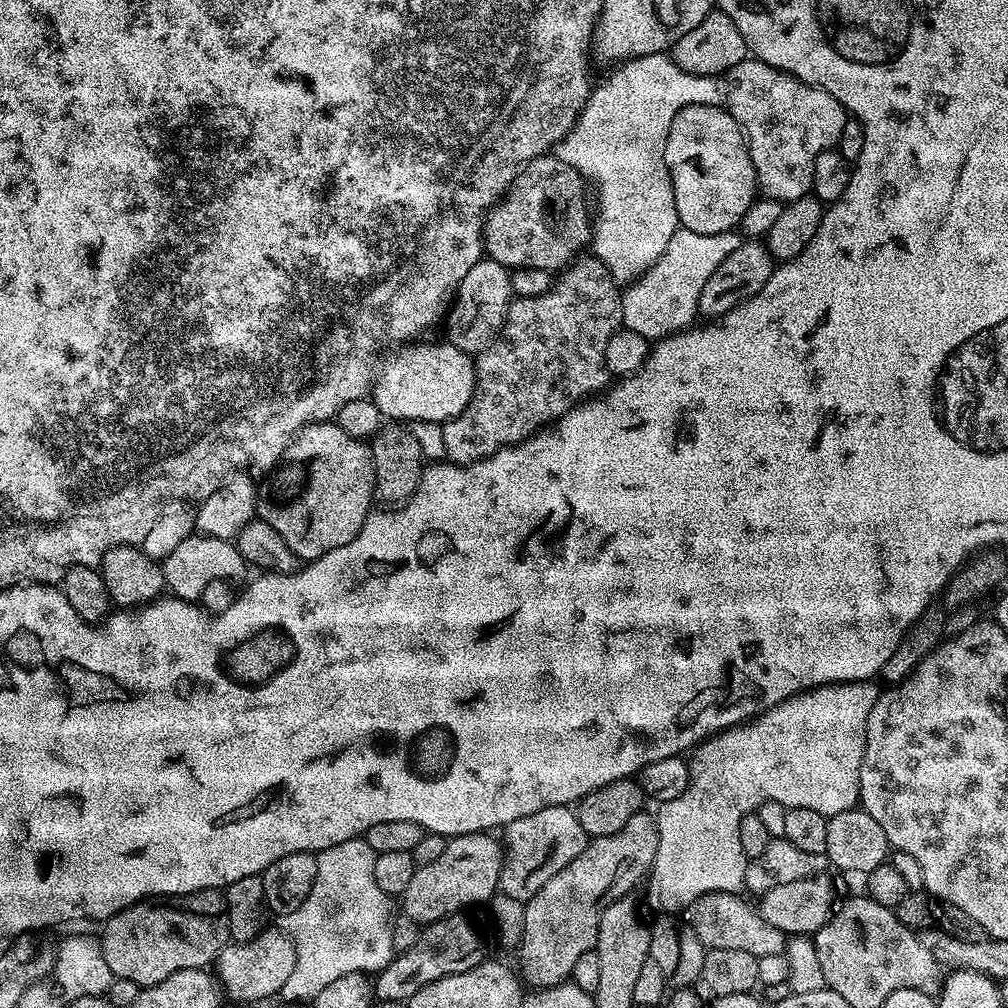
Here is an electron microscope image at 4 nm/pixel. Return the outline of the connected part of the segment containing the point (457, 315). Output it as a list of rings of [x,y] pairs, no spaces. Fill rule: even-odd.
[[[482,258],[470,268],[462,282],[456,297],[446,314],[447,343],[455,346],[468,355],[479,354],[488,347],[501,333],[504,327],[505,316],[514,299],[511,288],[511,271],[500,263]]]

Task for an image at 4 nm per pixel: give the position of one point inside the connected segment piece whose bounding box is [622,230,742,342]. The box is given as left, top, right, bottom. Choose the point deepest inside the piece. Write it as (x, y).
(662, 301)

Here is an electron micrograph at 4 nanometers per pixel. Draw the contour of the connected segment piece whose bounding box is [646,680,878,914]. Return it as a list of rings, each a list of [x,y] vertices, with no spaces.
[[[848,680],[844,684],[823,684],[820,688],[809,688],[806,692],[799,692],[784,700],[778,706],[766,710],[761,716],[749,720],[747,724],[737,724],[735,728],[726,728],[723,732],[709,736],[708,739],[696,745],[690,756],[690,786],[686,794],[678,794],[678,798],[670,798],[670,802],[660,804],[655,809],[656,825],[658,826],[658,850],[654,854],[654,862],[646,877],[648,884],[648,904],[656,914],[680,914],[704,894],[711,892],[735,892],[745,891],[744,875],[748,859],[742,854],[742,842],[738,842],[738,826],[746,814],[755,812],[762,806],[762,802],[778,802],[784,808],[797,808],[803,806],[806,810],[818,810],[823,816],[833,816],[843,812],[853,811],[860,799],[860,771],[862,770],[862,758],[866,750],[866,722],[870,718],[870,710],[874,710],[874,702],[878,695],[872,680]]]

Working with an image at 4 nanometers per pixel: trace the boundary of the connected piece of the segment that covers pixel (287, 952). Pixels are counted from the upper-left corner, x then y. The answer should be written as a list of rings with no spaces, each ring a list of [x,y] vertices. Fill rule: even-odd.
[[[265,927],[264,931],[258,934],[258,938],[241,944],[229,942],[220,951],[219,975],[231,999],[232,996],[236,1000],[264,1000],[267,996],[275,997],[282,990],[282,986],[286,986],[286,978],[294,974],[296,969],[294,942],[288,937],[287,932],[276,928]]]

